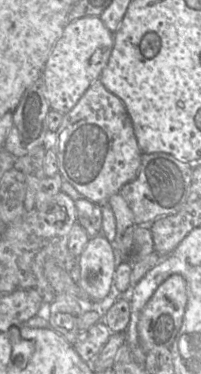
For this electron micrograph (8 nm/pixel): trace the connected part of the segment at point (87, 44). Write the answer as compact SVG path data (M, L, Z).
M86 16L68 21L56 41L42 74L45 96L52 109L62 114L70 111L90 85L100 78L114 46L114 34L99 16Z

